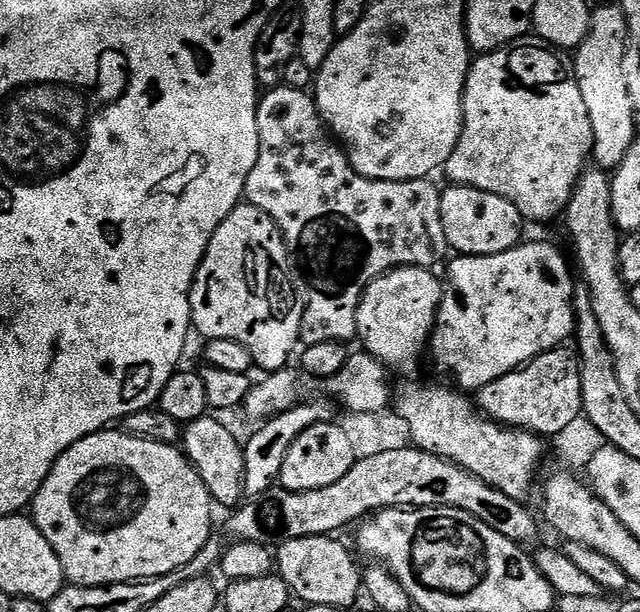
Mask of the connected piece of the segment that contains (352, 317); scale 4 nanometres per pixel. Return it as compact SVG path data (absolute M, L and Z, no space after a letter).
M283 85L265 90L259 96L256 104L256 116L258 117L258 161L254 161L254 169L250 169L250 177L244 186L244 199L253 203L258 209L262 209L276 222L276 228L282 233L284 244L288 246L289 252L299 262L301 259L304 262L305 269L308 270L308 275L301 274L298 279L298 294L304 304L304 316L300 326L300 343L304 347L322 345L322 341L348 343L357 338L356 314L358 313L358 305L361 297L364 296L364 290L374 280L382 277L387 271L394 270L395 267L435 268L437 266L435 263L444 254L449 254L450 248L446 241L446 229L442 229L441 188L435 187L431 178L411 179L410 181L395 183L394 181L382 181L381 179L367 179L359 175L352 168L352 163L348 160L347 154L341 150L337 140L330 134L329 128L324 126L324 121L320 117L320 110L316 108L316 100L308 91L299 91Z

